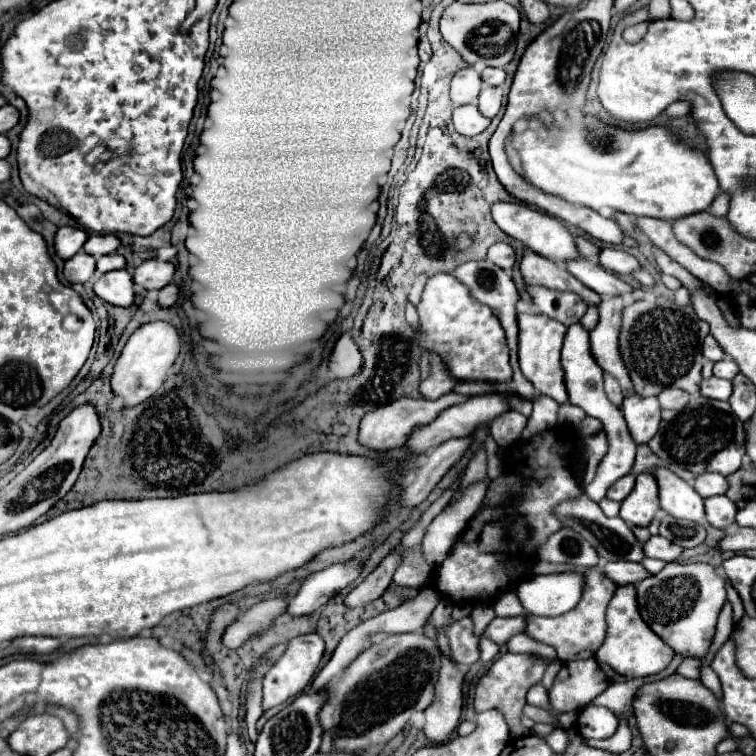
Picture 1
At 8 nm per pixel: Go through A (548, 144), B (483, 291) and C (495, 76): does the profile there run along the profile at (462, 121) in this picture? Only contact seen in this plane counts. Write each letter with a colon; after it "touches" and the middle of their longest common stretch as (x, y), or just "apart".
A: apart
B: apart
C: apart

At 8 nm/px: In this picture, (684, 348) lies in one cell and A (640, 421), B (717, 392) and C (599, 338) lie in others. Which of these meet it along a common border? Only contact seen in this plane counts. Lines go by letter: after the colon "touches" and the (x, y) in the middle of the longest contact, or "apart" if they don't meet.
A: touches (644, 395)
B: touches (699, 385)
C: touches (620, 355)

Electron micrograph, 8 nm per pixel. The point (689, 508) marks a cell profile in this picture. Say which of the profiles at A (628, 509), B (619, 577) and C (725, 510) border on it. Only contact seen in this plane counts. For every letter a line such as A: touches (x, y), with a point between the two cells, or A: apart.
A: touches (657, 490)
B: apart
C: touches (704, 509)

